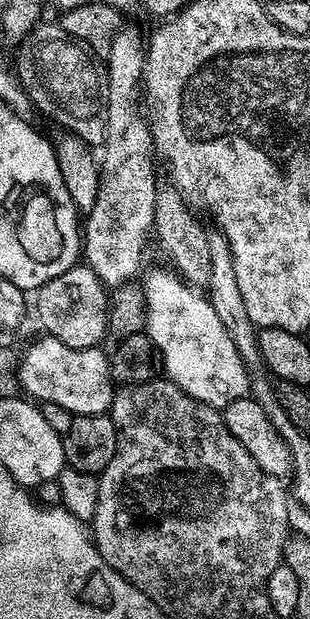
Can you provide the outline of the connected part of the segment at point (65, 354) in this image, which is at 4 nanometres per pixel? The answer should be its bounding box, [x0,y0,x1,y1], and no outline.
[17,336,113,415]

